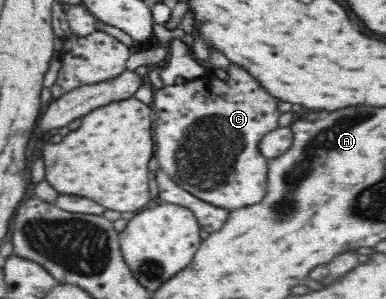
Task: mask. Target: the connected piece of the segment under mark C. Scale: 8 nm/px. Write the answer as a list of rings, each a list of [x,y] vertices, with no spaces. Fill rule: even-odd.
[[[232,63],[227,73],[227,82],[209,72],[203,77],[186,80],[182,84],[168,87],[165,85],[164,89],[153,92],[154,99],[151,103],[152,111],[158,115],[158,127],[154,127],[154,137],[158,139],[156,159],[160,167],[176,181],[176,185],[180,185],[188,193],[230,213],[256,205],[265,196],[268,159],[259,152],[259,143],[266,133],[278,129],[280,113],[276,107],[278,99],[270,97],[250,77],[250,73]]]

